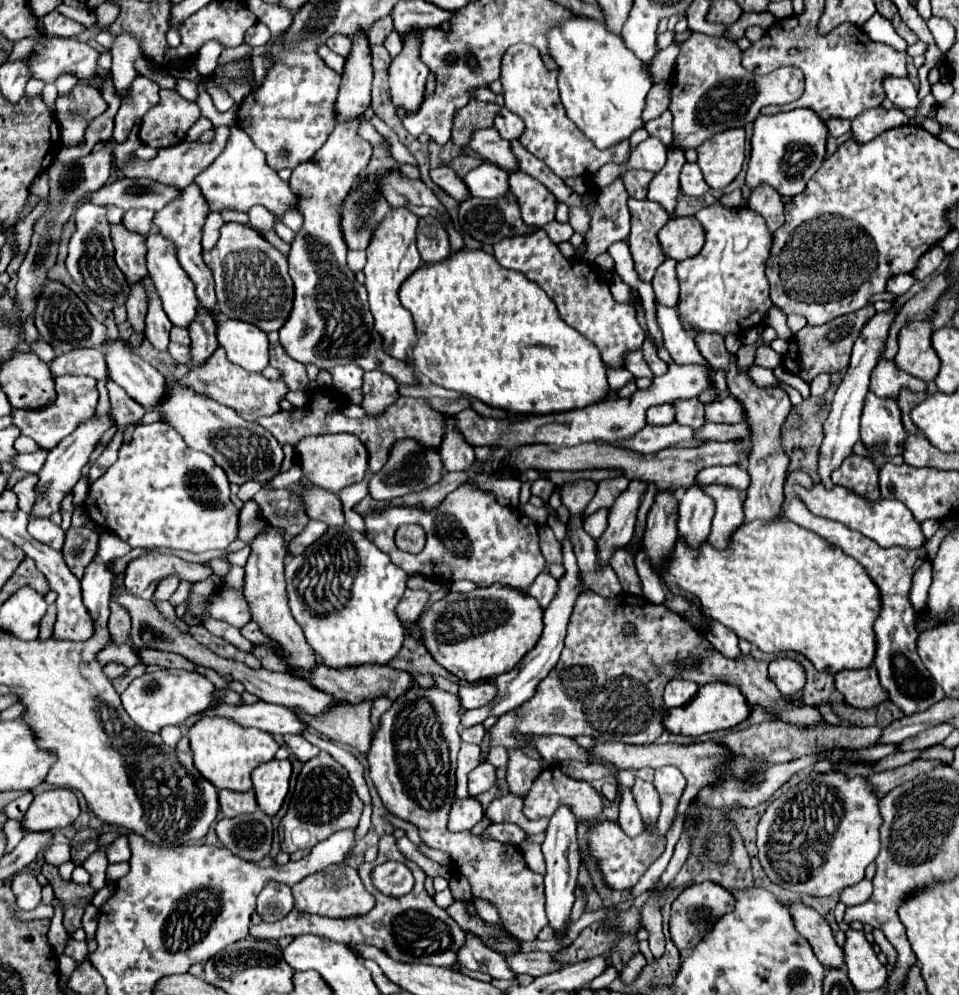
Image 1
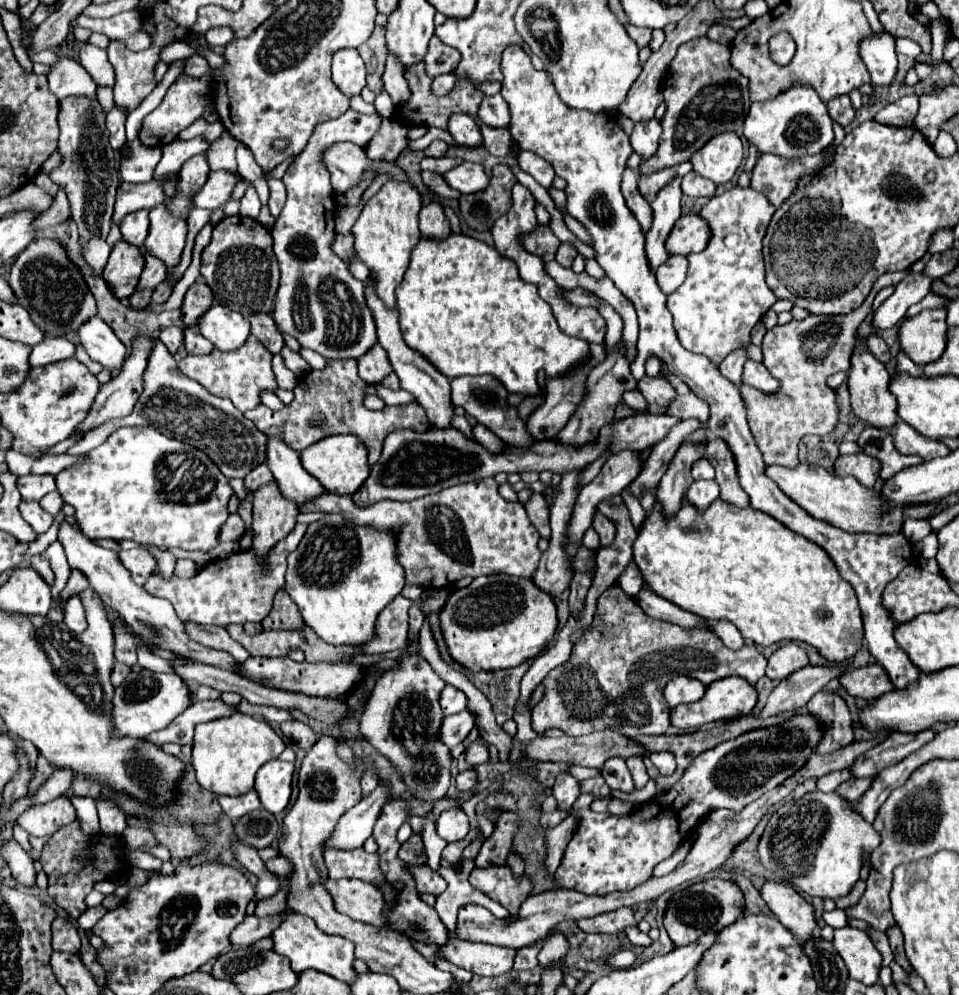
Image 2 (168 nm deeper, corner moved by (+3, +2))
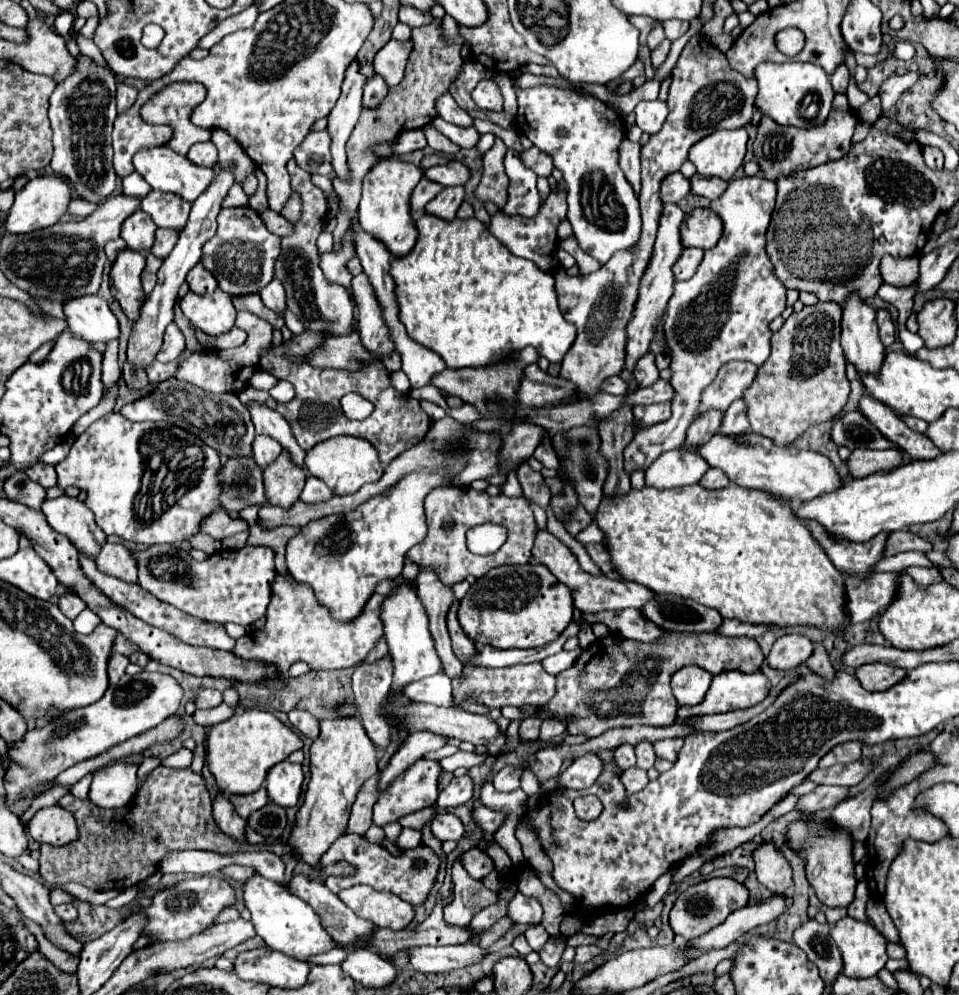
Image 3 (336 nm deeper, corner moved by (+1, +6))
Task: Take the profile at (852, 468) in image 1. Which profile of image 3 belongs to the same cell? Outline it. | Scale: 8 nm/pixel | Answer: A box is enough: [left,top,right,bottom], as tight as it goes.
[848,448,906,478]

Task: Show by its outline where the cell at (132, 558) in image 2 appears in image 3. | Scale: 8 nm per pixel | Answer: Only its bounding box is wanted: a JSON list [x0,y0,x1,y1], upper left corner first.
[96,544,138,582]

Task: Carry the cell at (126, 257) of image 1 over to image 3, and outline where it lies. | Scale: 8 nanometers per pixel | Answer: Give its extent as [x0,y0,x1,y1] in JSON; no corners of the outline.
[110,250,146,322]

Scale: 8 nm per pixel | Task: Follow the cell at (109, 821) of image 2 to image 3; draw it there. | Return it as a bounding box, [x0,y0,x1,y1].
[90,762,136,808]

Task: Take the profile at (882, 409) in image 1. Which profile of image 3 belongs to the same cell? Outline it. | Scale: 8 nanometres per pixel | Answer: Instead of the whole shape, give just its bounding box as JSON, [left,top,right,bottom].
[842,294,886,374]

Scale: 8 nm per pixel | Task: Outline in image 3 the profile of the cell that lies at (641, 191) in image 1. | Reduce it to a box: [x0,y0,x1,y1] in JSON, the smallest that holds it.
[660,172,690,204]

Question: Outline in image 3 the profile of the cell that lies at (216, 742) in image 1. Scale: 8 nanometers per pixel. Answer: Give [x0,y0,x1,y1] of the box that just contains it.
[208,708,304,794]

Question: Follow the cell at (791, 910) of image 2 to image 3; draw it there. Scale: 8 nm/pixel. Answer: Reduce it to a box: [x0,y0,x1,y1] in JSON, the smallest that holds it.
[752,842,794,894]

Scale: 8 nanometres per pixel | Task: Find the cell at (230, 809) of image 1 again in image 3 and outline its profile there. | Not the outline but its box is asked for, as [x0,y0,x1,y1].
[230,786,268,820]

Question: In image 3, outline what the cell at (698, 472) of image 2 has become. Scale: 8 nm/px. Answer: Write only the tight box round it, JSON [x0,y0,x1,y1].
[646,448,708,488]

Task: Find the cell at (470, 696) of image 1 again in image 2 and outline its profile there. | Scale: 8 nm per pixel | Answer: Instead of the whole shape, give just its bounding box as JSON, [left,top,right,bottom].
[440,686,466,716]

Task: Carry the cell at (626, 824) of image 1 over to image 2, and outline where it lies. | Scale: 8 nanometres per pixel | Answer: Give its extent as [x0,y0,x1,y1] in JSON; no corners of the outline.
[602,758,634,794]

